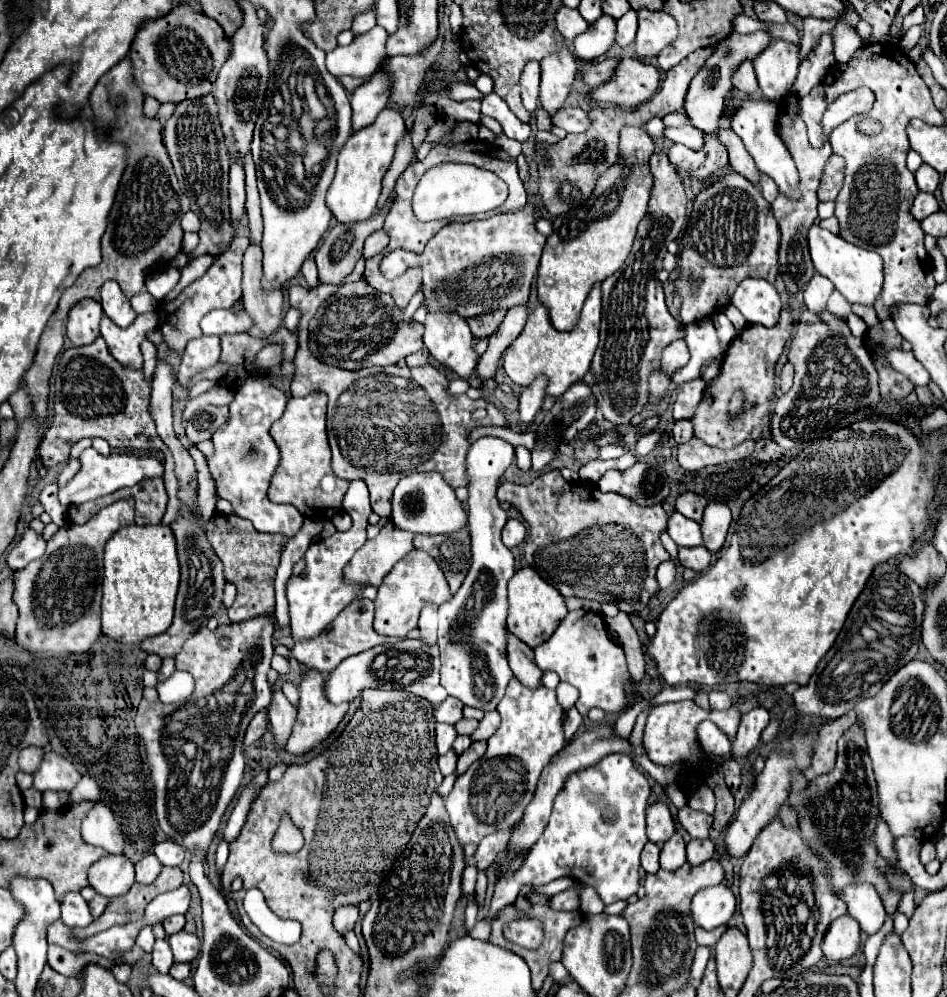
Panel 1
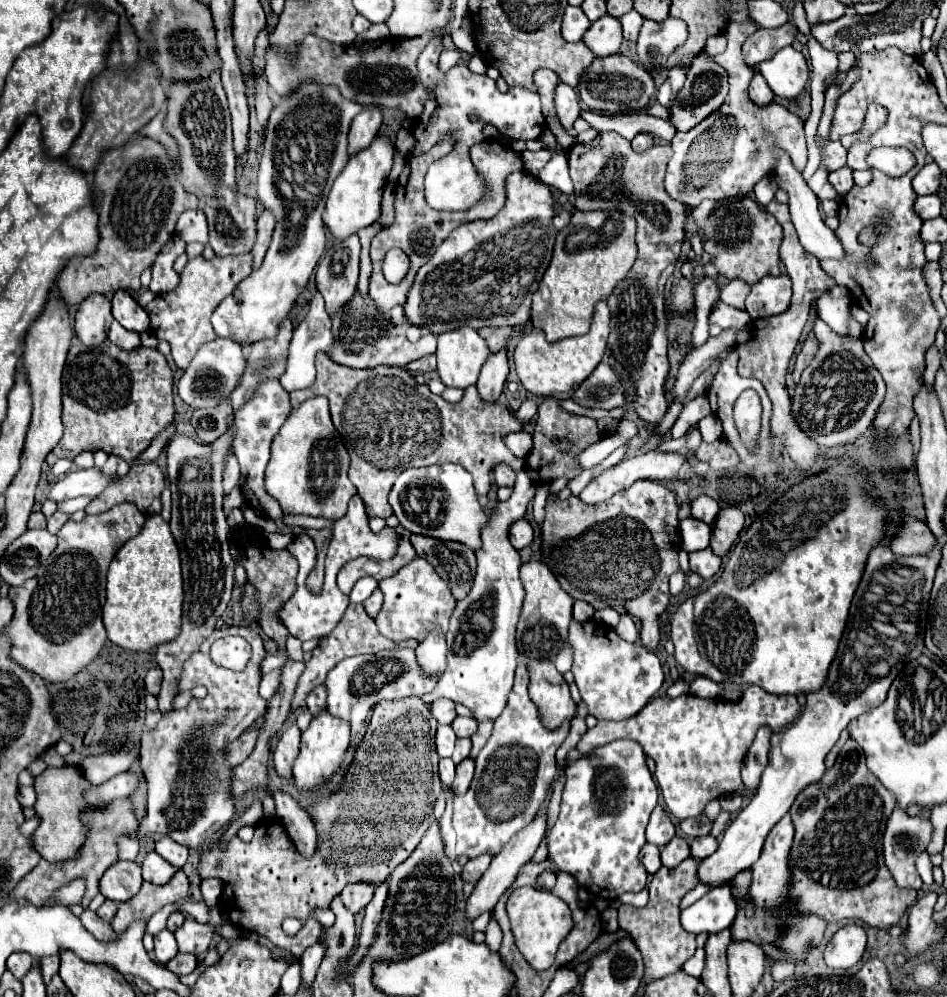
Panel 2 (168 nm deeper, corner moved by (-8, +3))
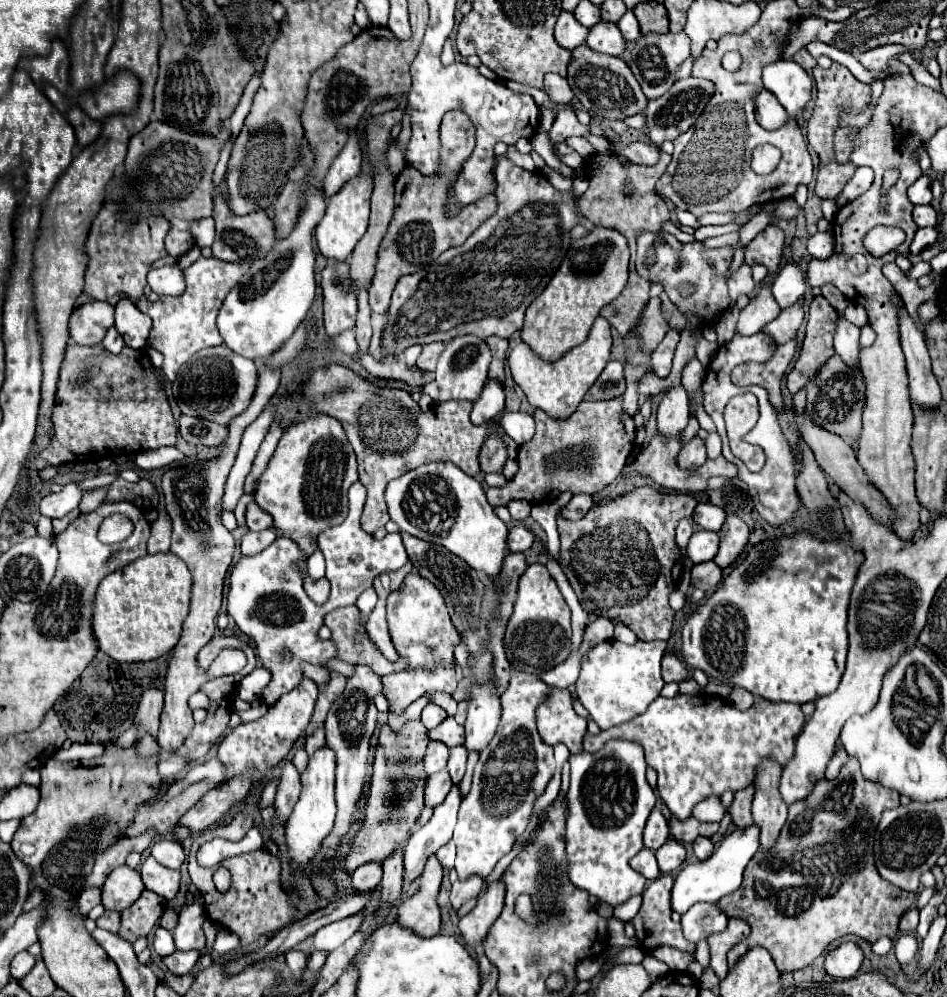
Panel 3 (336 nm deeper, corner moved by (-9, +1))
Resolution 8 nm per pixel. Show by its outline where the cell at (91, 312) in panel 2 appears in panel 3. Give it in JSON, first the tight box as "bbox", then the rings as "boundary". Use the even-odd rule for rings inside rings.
{"bbox":[69,301,113,345],"boundary":[[[89,301],[77,307],[69,319],[69,337],[77,345],[97,345],[113,325],[113,305],[107,301]]]}

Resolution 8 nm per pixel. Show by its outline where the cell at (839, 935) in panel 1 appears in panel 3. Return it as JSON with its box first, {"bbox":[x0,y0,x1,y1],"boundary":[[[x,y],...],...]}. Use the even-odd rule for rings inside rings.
{"bbox":[825,943,863,981],"boundary":[[[843,943],[827,953],[825,973],[829,977],[845,981],[857,975],[861,963],[863,963],[863,951],[855,943]]]}

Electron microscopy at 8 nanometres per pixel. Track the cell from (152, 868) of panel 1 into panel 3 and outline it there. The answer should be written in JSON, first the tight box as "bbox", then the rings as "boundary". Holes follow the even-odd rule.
{"bbox":[139,857,179,901],"boundary":[[[147,857],[141,863],[139,873],[143,877],[145,889],[157,893],[159,897],[163,897],[167,901],[175,899],[175,895],[179,891],[179,871],[167,869],[167,867],[159,865],[153,857]]]}

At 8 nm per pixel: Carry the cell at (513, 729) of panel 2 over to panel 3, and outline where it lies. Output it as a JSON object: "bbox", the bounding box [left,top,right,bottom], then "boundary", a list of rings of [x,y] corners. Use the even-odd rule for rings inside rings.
{"bbox":[453,671,555,881],"boundary":[[[513,671],[507,691],[501,695],[501,721],[489,747],[481,751],[473,775],[471,793],[459,807],[453,833],[457,845],[455,871],[459,881],[473,875],[487,877],[495,863],[507,855],[525,833],[535,799],[545,791],[555,773],[553,747],[545,745],[535,727],[535,709],[549,697],[549,687],[537,675]]]}

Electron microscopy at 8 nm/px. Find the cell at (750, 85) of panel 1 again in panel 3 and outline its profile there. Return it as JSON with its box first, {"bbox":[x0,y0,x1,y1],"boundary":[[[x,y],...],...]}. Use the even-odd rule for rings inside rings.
{"bbox":[755,91,787,131],"boundary":[[[761,91],[755,99],[755,105],[757,105],[757,123],[767,129],[767,131],[773,131],[773,129],[779,129],[787,123],[787,115],[785,115],[785,109],[781,107],[781,103],[777,103],[777,99],[773,99],[773,93],[771,91]]]}

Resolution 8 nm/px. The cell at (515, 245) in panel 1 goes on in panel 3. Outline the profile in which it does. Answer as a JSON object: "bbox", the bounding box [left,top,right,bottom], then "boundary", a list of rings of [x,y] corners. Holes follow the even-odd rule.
{"bbox":[383,155,579,357],"boundary":[[[505,155],[497,157],[497,165],[495,165],[495,179],[497,179],[497,213],[493,217],[489,217],[461,247],[451,247],[447,249],[445,253],[441,253],[435,261],[435,271],[433,273],[411,273],[411,275],[403,275],[399,281],[397,281],[397,287],[393,291],[393,297],[391,297],[391,305],[389,305],[389,311],[387,311],[387,325],[383,329],[383,355],[385,357],[391,357],[391,355],[399,355],[403,353],[407,347],[411,345],[427,345],[427,343],[433,343],[433,341],[451,341],[453,337],[459,337],[459,335],[475,335],[479,339],[487,339],[491,335],[497,335],[497,337],[505,337],[509,339],[515,331],[519,331],[523,327],[523,315],[525,315],[525,309],[531,305],[531,301],[543,291],[543,285],[539,283],[529,283],[529,281],[551,281],[551,277],[555,275],[555,271],[559,269],[561,261],[565,259],[569,247],[571,247],[571,229],[579,223],[579,213],[577,213],[577,205],[575,205],[575,193],[573,191],[557,191],[543,173],[539,171],[525,171],[523,167],[515,165],[513,161],[509,161]]]}

